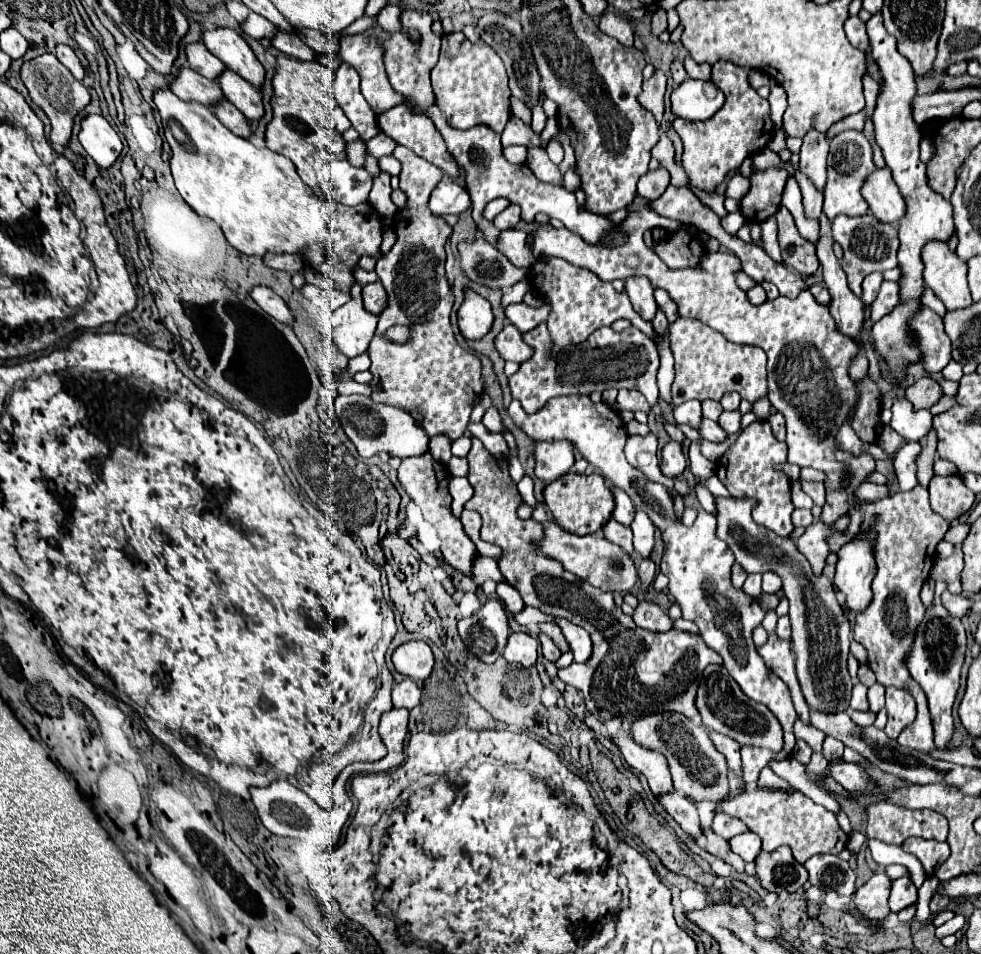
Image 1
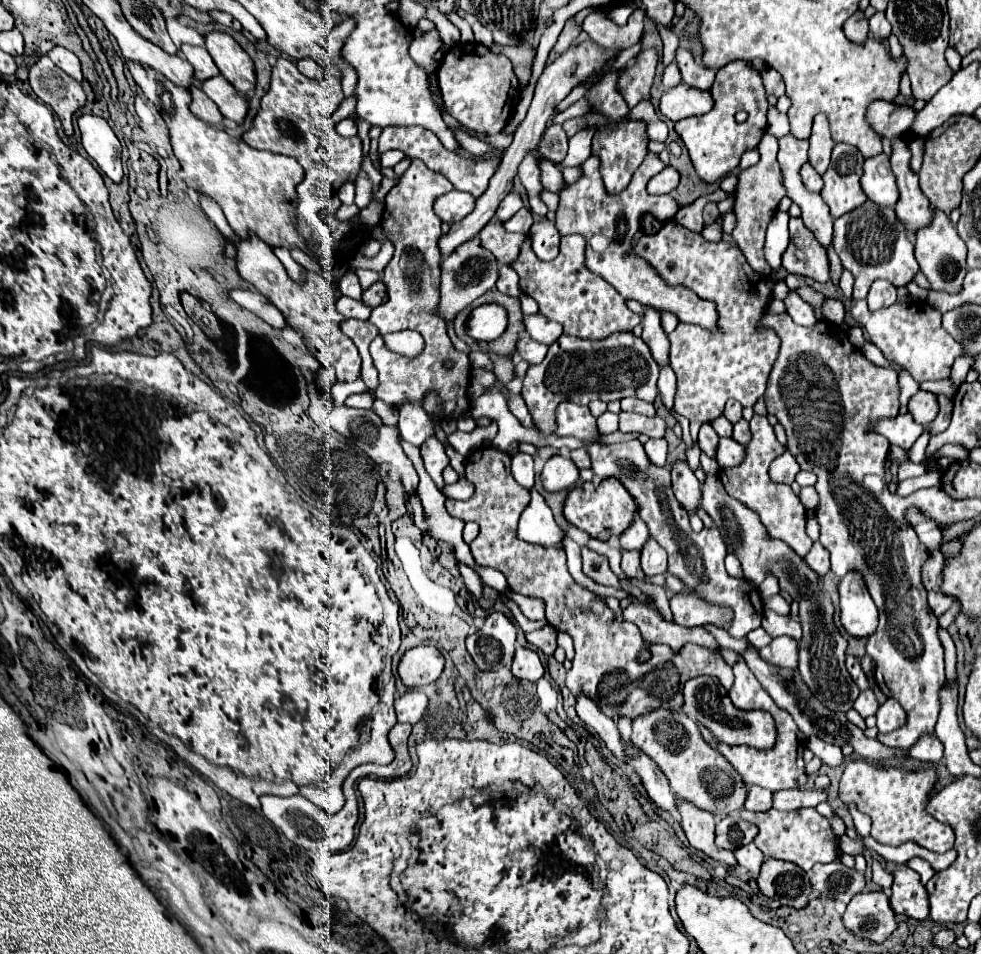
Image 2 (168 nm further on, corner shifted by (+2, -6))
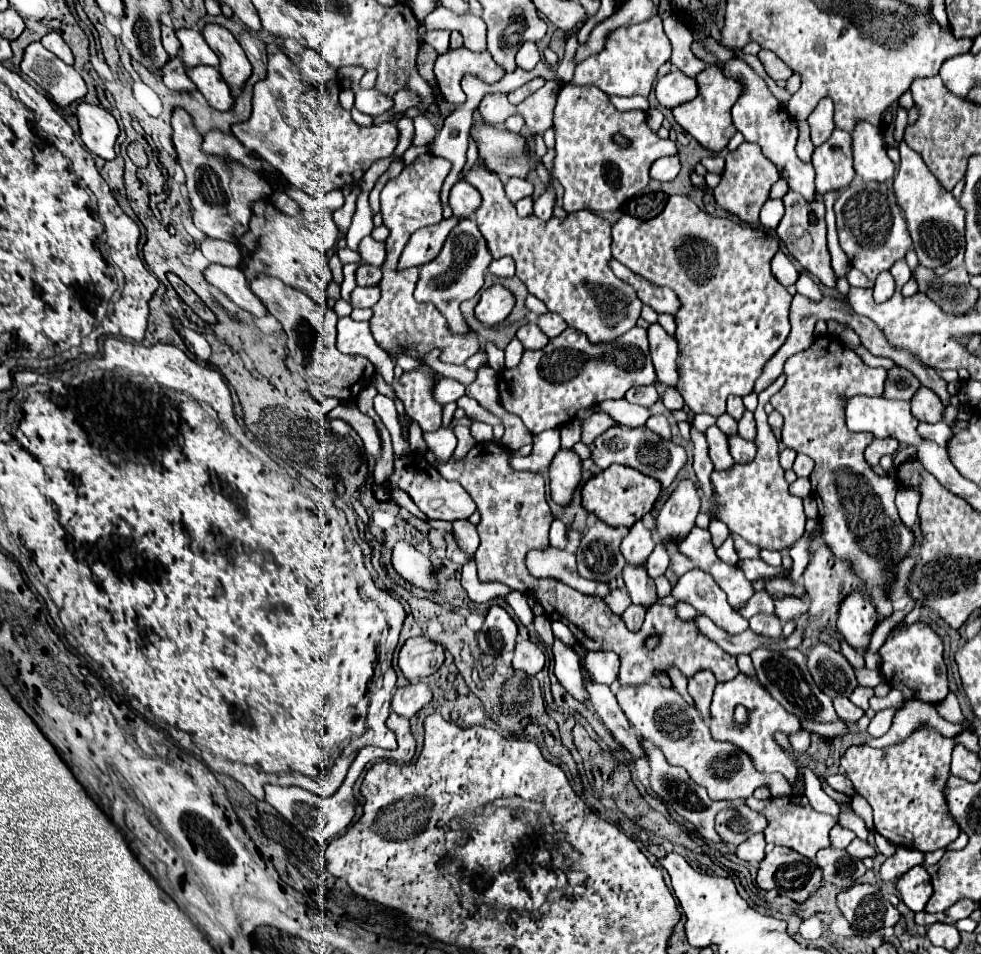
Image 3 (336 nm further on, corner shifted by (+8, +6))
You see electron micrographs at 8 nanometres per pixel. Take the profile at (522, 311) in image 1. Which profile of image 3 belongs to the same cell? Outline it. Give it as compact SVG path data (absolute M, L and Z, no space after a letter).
M546 313L546 315L540 315L538 327L540 327L550 339L554 339L554 337L558 337L558 335L568 327L568 323L566 323L558 313Z

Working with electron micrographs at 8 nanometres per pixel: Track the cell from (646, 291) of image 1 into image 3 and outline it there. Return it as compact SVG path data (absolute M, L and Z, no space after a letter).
M658 323L650 325L648 337L650 337L650 353L652 353L658 381L666 387L676 387L678 385L678 365L676 365L678 343L676 339L670 337Z

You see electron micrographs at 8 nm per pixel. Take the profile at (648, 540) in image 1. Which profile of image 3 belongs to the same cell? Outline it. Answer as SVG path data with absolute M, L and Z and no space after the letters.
M656 545L656 549L652 551L652 555L648 557L648 563L646 563L648 575L650 575L652 579L656 579L656 577L660 577L660 575L666 573L668 565L670 565L670 559L668 559L666 549L664 549L662 545Z

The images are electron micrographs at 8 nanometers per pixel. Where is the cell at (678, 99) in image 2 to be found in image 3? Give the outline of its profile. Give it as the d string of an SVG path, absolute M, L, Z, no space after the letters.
M672 69L668 75L664 75L658 83L656 83L656 97L660 101L660 105L674 109L682 103L692 101L698 95L698 87L696 81L686 77L682 71Z

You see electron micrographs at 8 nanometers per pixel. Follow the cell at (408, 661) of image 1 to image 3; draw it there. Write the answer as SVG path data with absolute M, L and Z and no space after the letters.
M412 637L400 649L398 665L408 681L418 681L436 673L444 663L444 647L426 637Z

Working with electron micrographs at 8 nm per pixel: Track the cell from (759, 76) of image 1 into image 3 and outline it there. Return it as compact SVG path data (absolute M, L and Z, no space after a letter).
M762 49L762 51L758 53L758 59L762 61L766 73L768 73L774 81L786 81L786 79L792 75L792 69L790 69L776 53L772 53L772 51Z

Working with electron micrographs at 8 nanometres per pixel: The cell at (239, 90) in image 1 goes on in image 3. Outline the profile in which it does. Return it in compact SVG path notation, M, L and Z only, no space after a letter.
M200 65L200 67L186 69L186 73L190 75L192 83L202 93L202 97L208 101L210 107L214 107L218 111L228 111L234 105L234 97L230 93L226 81L222 81L222 75L218 73L216 67Z

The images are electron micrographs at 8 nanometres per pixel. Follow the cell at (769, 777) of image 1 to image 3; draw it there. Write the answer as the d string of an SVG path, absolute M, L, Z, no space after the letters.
M836 773L836 775L830 775L828 777L828 783L836 789L836 791L840 791L840 793L846 793L846 795L854 795L854 787L850 785L850 781L848 781L848 777L844 775L844 773Z

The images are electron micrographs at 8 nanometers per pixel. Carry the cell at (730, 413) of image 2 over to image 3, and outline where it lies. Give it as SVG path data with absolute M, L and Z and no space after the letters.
M730 395L728 397L728 415L732 415L736 421L740 421L740 417L742 417L742 413L744 413L744 403L742 403L742 399L740 397L734 397L734 395Z

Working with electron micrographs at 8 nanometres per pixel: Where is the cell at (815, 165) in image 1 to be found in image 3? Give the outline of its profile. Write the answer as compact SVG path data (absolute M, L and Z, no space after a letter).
M822 99L816 105L816 109L812 111L812 115L808 117L808 123L810 123L810 131L812 131L812 143L822 145L836 129L834 127L834 103L832 103L832 99Z

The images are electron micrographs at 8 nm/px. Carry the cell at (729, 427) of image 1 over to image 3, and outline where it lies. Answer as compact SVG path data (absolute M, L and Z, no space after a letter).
M744 411L744 417L738 421L738 435L746 441L754 441L756 423L754 423L754 415L750 411Z

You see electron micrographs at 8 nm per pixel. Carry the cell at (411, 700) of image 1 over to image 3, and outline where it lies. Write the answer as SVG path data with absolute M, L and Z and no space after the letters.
M408 683L406 687L398 687L392 699L392 711L402 717L414 717L424 705L432 699L432 691L426 683Z

